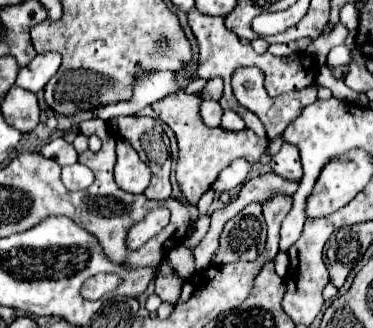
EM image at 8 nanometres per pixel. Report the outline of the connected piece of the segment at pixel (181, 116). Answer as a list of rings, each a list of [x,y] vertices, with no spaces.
[[[172,94],[172,102],[156,102],[156,106],[152,106],[158,118],[164,120],[176,134],[178,148],[180,148],[180,158],[176,164],[176,180],[182,196],[192,206],[196,206],[196,202],[208,190],[208,186],[212,186],[218,174],[226,166],[230,166],[234,160],[244,158],[250,164],[256,164],[264,154],[266,142],[268,142],[268,140],[258,140],[254,132],[250,132],[248,128],[240,132],[228,132],[224,128],[204,126],[198,116],[198,106],[200,106],[200,98],[188,96],[188,94]]]

